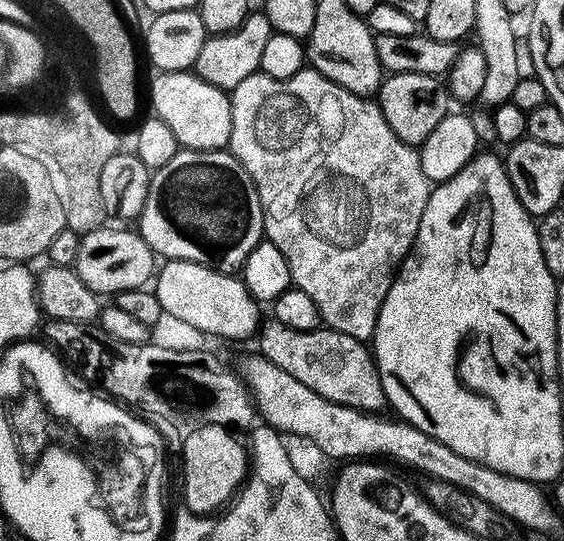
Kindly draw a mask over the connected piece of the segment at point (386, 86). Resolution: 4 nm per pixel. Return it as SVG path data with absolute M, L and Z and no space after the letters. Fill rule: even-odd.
M417 73L388 76L377 94L377 102L392 132L409 147L419 149L452 112L453 98L448 86L434 77Z

